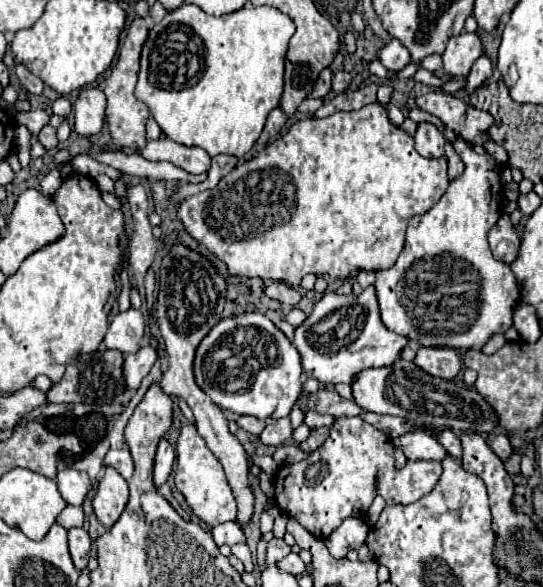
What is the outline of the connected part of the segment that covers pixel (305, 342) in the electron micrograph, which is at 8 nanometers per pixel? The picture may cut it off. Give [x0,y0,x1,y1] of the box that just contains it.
[292,285,408,385]

